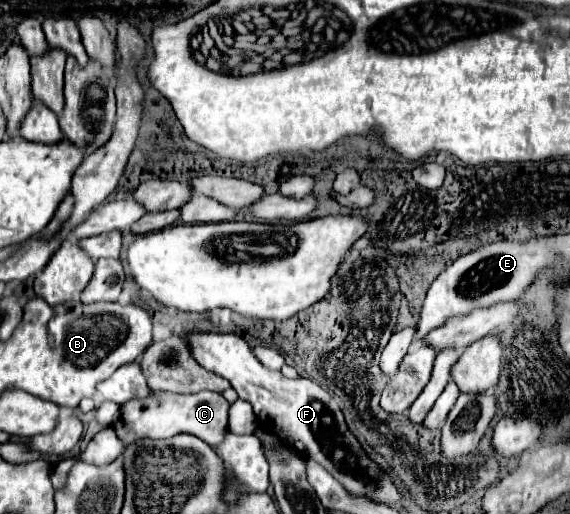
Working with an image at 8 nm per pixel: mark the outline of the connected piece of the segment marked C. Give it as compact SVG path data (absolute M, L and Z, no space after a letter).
M158 392L148 398L134 398L118 410L114 418L114 430L122 442L134 442L134 438L170 438L180 432L194 434L206 444L216 446L222 442L222 434L228 432L228 408L230 404L218 392L196 392L196 394L170 394Z

